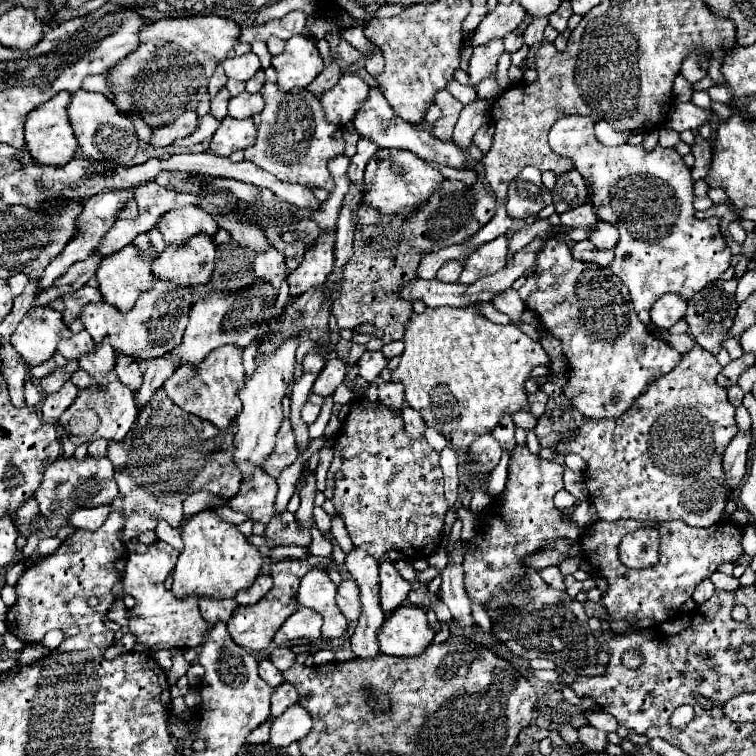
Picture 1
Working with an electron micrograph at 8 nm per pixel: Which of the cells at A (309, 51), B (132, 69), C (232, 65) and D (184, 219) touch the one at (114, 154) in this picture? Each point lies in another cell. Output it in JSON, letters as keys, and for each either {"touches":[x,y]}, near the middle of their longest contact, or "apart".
{"A":"apart","B":{"touches":[118,108]},"C":"apart","D":"apart"}

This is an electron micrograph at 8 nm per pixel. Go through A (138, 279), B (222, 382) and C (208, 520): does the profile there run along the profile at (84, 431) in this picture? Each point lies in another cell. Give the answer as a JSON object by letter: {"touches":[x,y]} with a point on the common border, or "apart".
{"A":"apart","B":"apart","C":"apart"}

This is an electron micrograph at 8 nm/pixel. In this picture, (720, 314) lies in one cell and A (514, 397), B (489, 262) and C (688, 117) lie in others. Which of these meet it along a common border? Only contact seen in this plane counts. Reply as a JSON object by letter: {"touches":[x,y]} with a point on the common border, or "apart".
{"A":"apart","B":"apart","C":"apart"}

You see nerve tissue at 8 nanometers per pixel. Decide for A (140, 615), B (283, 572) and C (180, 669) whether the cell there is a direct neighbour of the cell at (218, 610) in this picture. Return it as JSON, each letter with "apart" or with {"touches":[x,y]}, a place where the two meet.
{"A":{"touches":[201,614]},"B":{"touches":[231,615]},"C":"apart"}

